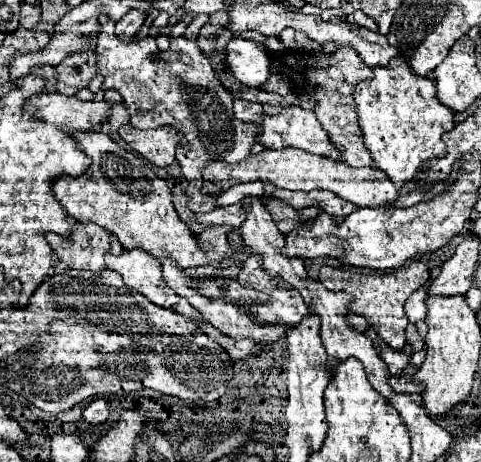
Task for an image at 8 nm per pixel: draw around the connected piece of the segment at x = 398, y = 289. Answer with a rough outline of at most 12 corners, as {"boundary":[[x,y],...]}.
{"boundary":[[420,261],[368,273],[324,265],[390,349],[406,345],[404,303],[428,283]]}

